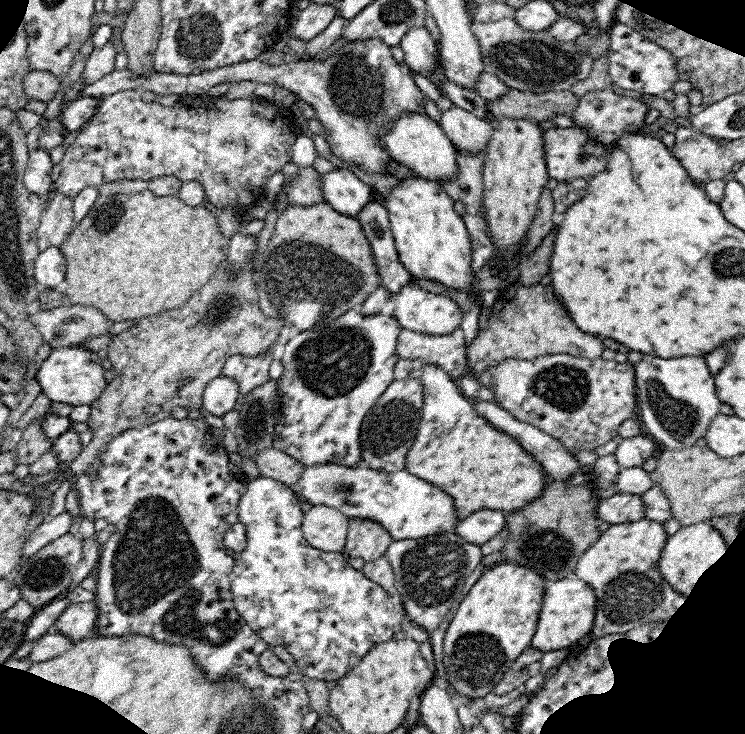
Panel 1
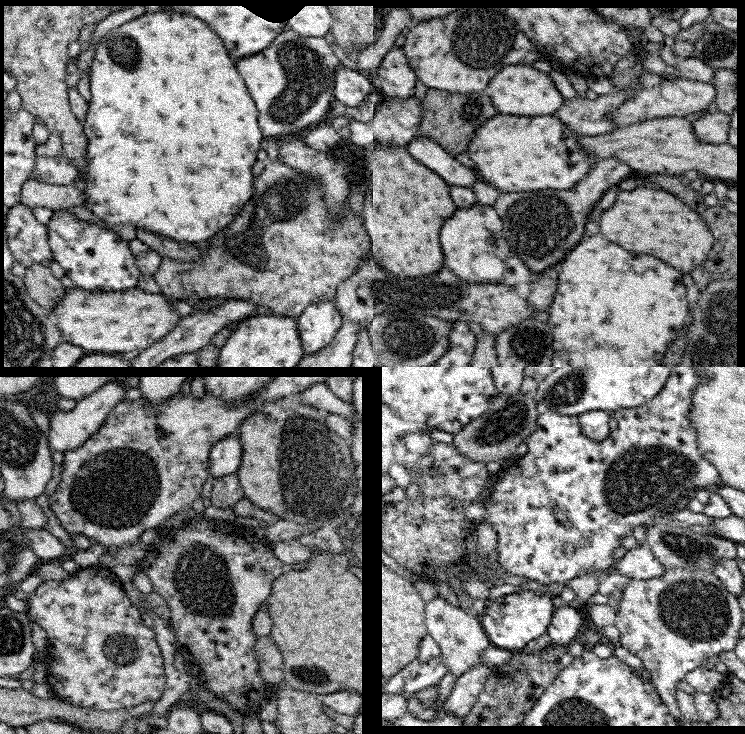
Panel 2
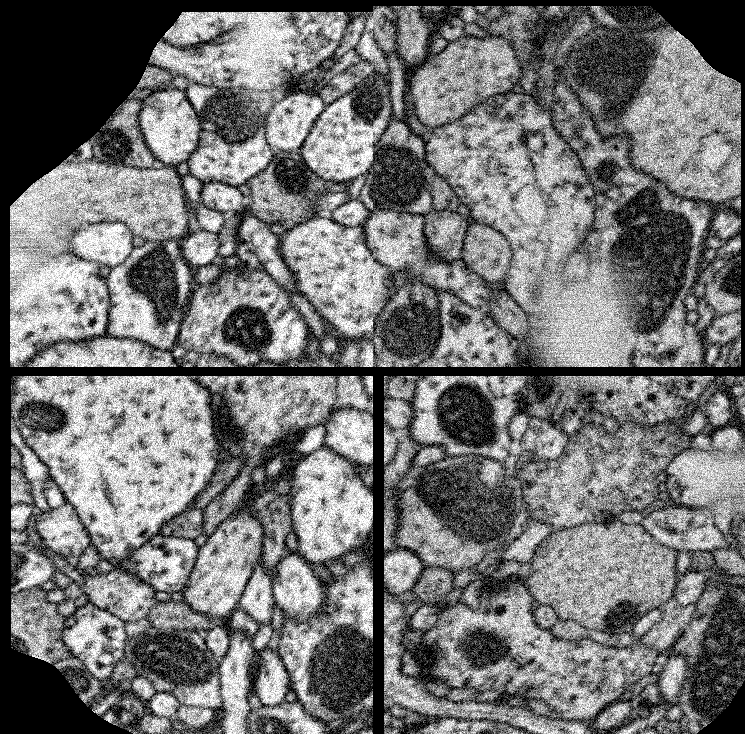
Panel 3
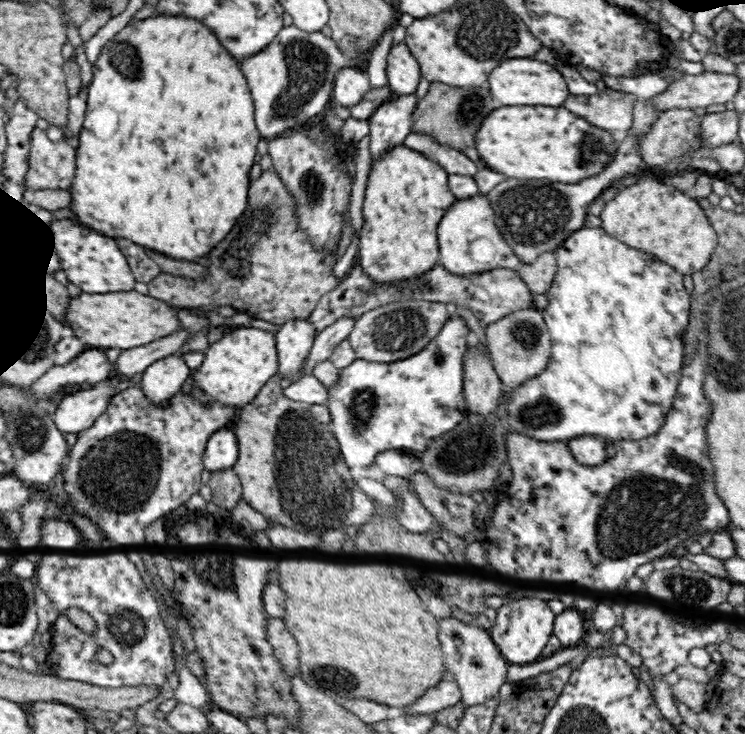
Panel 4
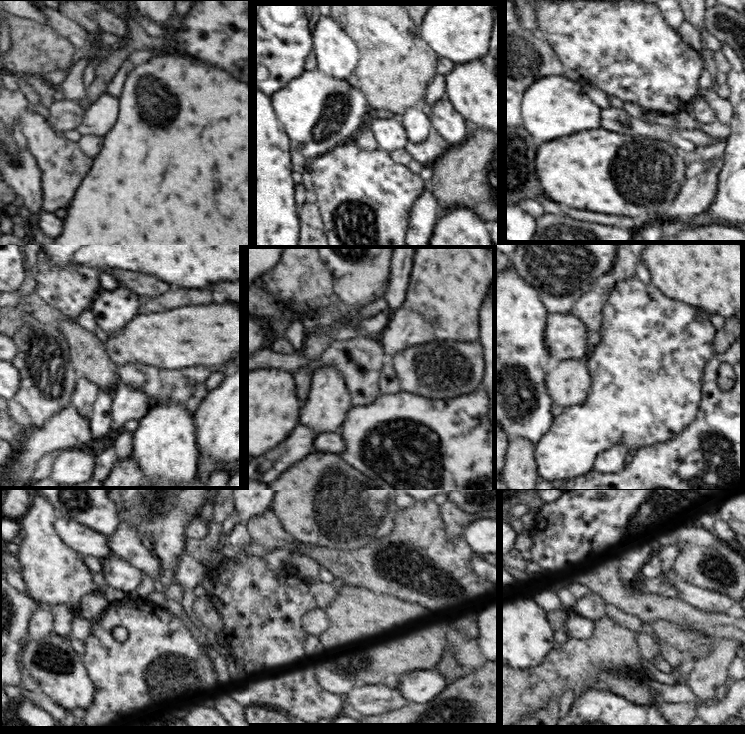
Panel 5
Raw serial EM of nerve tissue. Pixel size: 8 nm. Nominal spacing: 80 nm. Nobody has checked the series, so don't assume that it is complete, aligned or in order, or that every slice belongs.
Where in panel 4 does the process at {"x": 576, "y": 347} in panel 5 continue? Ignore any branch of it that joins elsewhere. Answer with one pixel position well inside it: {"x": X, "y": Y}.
{"x": 491, "y": 296}

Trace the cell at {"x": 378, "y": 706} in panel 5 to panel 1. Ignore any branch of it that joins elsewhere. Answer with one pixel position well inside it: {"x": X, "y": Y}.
{"x": 55, "y": 222}

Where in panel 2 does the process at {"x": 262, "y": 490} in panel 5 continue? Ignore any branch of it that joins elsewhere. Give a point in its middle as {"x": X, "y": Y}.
{"x": 225, "y": 458}

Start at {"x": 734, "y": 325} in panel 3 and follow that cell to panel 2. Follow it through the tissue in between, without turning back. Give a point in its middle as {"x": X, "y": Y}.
{"x": 637, "y": 563}

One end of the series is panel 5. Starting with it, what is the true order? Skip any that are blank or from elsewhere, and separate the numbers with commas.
5, 1, 3, 4, 2

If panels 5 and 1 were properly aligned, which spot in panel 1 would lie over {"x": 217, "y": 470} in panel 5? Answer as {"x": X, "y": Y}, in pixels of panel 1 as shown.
{"x": 371, "y": 171}

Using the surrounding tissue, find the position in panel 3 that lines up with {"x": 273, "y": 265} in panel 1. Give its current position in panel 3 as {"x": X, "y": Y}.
{"x": 501, "y": 528}

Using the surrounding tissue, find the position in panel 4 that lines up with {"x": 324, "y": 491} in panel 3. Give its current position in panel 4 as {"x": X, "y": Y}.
{"x": 241, "y": 362}

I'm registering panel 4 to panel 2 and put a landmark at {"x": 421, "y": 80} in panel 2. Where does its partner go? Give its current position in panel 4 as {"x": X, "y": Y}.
{"x": 425, "y": 70}

